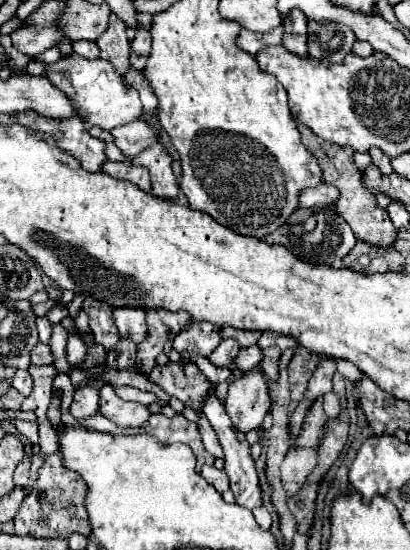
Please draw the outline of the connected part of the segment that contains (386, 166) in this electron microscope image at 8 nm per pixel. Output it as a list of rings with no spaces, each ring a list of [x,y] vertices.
[[[371,148],[369,154],[371,154],[371,158],[373,158],[373,164],[375,164],[383,174],[391,174],[391,172],[393,172],[393,168],[391,168],[391,158],[385,156],[379,148]]]

